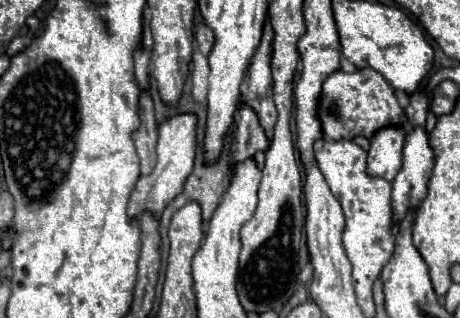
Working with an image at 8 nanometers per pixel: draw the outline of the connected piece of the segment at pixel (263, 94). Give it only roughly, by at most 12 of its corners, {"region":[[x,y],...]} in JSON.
{"region":[[270,20],[248,70],[250,106],[272,142],[276,106],[272,100]]}

